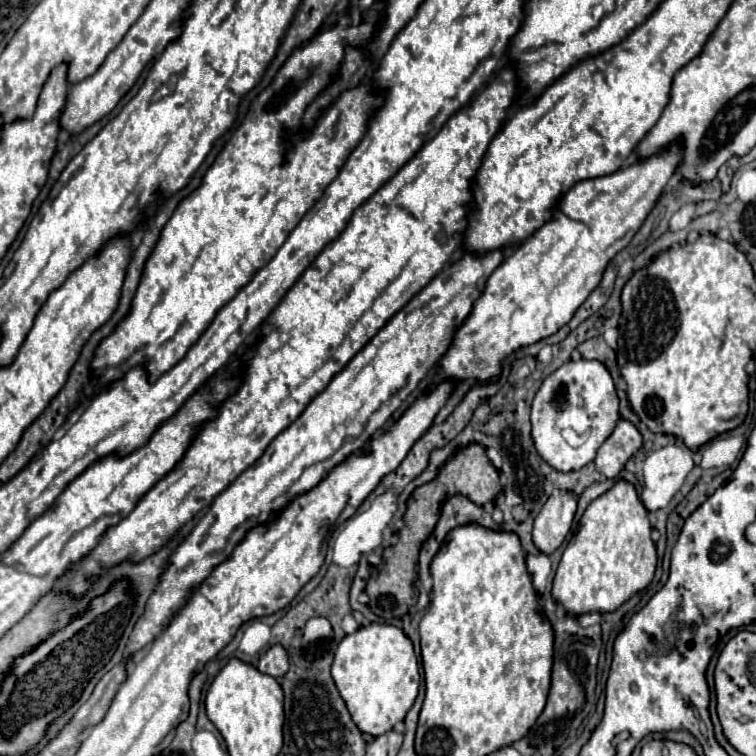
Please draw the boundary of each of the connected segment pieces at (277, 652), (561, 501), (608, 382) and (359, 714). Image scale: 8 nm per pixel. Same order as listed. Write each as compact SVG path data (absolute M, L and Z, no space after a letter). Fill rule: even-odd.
M275 644L275 646L267 648L261 654L257 668L259 668L259 672L269 674L273 678L283 678L285 672L289 670L289 658L287 658L285 648L281 644Z
M555 492L535 518L533 534L535 548L543 554L553 554L571 530L577 510L577 498L571 492Z
M577 360L577 362L567 362L555 372L551 372L541 388L535 394L533 406L531 406L531 438L535 444L537 454L555 470L559 472L571 472L571 470L581 470L585 464L595 460L597 448L611 436L617 420L619 420L619 400L615 392L615 384L611 374L601 362L591 362L591 360ZM577 404L577 416L579 420L571 422L571 430L581 434L585 440L581 446L571 446L563 438L563 422L561 422L561 408L571 406L571 410Z
M371 624L341 640L331 666L333 682L361 732L381 736L405 718L419 690L419 664L411 640L397 626Z

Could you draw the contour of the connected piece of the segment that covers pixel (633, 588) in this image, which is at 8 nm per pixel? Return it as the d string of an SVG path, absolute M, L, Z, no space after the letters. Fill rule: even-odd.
M619 480L611 490L593 500L579 532L569 540L555 572L551 594L571 616L587 612L613 612L631 596L647 588L655 576L657 552L651 540L651 524L635 488Z

